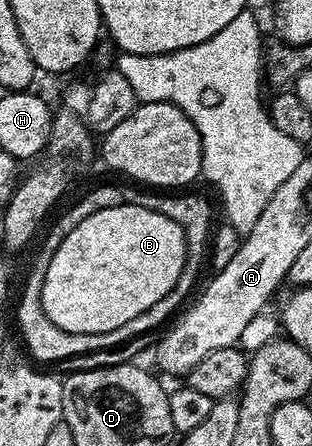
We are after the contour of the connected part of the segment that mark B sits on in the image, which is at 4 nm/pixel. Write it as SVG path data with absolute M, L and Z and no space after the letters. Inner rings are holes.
M125 201L121 206L104 208L86 217L65 237L49 263L49 272L41 288L41 304L45 306L46 316L51 319L56 317L51 298L63 302L63 310L67 314L75 310L79 319L73 324L73 330L77 333L113 332L117 328L116 324L124 326L129 324L131 318L142 319L143 313L153 309L162 298L163 301L170 299L171 290L177 284L186 263L187 245L181 225L169 220L169 216L161 216L161 212L153 212ZM95 313L104 314L111 322L99 318L95 324L91 323L90 318Z

